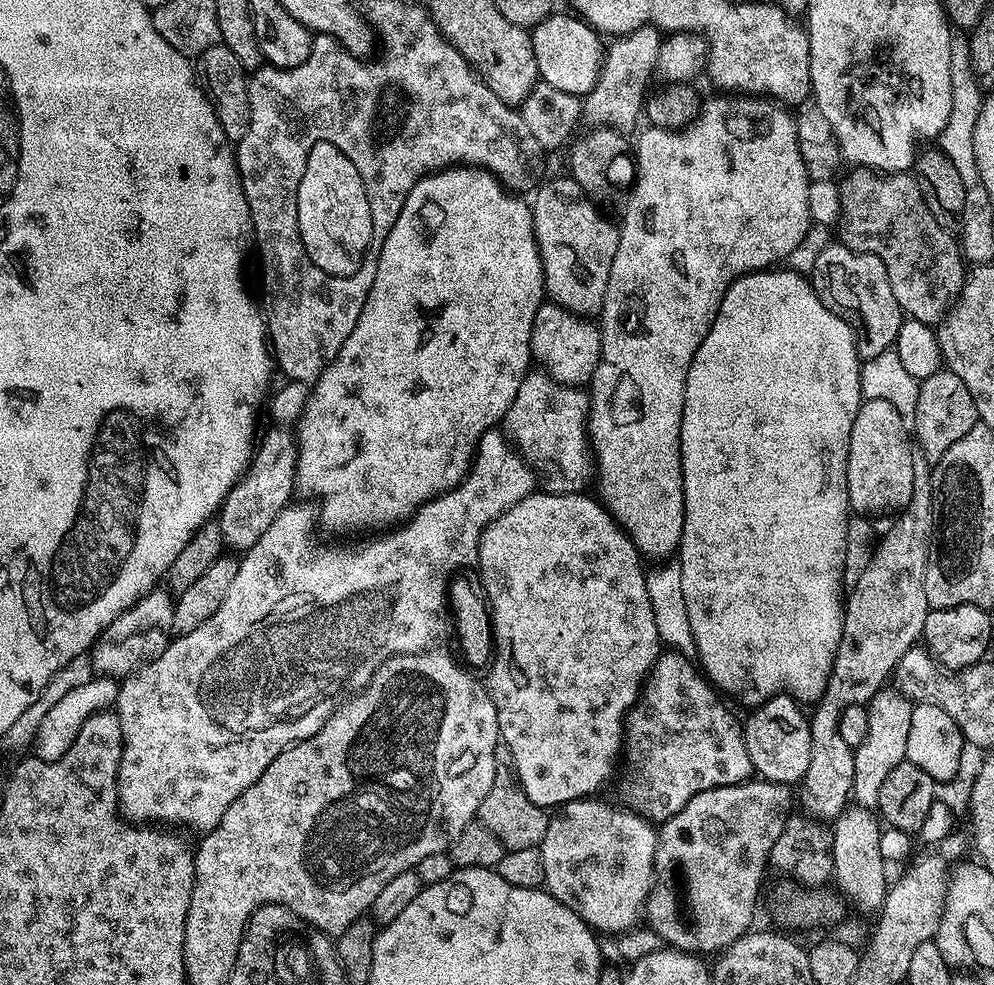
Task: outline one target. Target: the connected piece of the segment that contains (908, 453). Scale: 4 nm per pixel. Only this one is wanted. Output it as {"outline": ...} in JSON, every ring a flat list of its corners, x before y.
{"outline":[[864,400,854,426,851,427,850,450,847,452,847,488,849,509,865,516,896,514,911,500,914,488,911,441,904,437,905,420,896,408,882,400]]}

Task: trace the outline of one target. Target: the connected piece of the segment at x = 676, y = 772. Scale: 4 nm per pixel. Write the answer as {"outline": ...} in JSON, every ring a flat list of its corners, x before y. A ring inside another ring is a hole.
{"outline":[[661,658,656,661,655,668,650,673,650,679,645,683,642,689,642,699,637,703,631,716,626,722,626,760,632,763,632,804,637,816,643,816,649,822,663,822,674,818,674,814,678,814,678,810,682,810,686,806,686,802,690,802,690,798,694,798,694,794,702,794,702,790,714,790,718,786,730,786,731,784,743,784,745,780,753,775,752,763,748,760,746,754,746,746,744,745,744,734,741,725,736,724,736,720,720,705,721,697,713,690,713,687,701,676,695,676,690,669,679,659,672,660,667,664,667,659]]}

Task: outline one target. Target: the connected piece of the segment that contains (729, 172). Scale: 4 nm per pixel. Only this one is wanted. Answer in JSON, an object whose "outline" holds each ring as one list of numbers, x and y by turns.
{"outline":[[716,94,720,96,712,96,704,104,704,109,699,109,698,115,689,121,682,128,654,128,645,127,645,132,634,140,634,154,636,150,636,185,632,188,632,193,628,196,628,205,624,208,624,221,619,221,620,241,618,242,618,250,614,254,614,262,610,266,610,282,606,290,606,298,604,299,604,311,599,313,598,327,600,329,600,341,602,342,602,350,600,351,600,361,598,362,598,370,594,370,590,381,590,407,588,409,588,429,590,435,590,447,594,453,594,464,598,469,598,484,600,480,599,499,603,501,609,512,612,513,617,524,628,533,628,537,632,540,632,544,640,552,641,557,651,559,656,562,663,561,665,558,671,557,673,553,679,549,680,539,682,538,682,526,684,525,684,483,682,482,682,462,680,461,680,431,682,430,682,410,684,409,684,399,686,398,686,374,690,370,690,362,694,358,694,354,698,350,698,346,702,346,702,338,706,338,706,334,710,330,710,326,714,322,714,318,718,314,718,306,722,306,722,298,726,294,726,290,732,285,737,278,745,276,747,272,758,272,761,270,771,269,779,262,787,261,791,252,799,246,799,243,806,238,808,229,813,225,810,218,810,198,808,197,808,186,810,183,807,174,807,168,803,162,802,150,800,149,798,130,796,129,796,120,793,113,789,111,785,105,777,102,775,99,759,94]]}

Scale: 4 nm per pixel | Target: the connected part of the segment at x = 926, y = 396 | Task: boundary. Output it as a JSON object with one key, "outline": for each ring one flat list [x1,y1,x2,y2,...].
{"outline":[[941,370,930,378,919,381,914,417,914,425,916,424,914,440,916,444,920,443,919,455,923,456,930,465,937,464,942,454,946,454,946,450,950,450,950,446,954,446,954,442,962,438,962,434,970,434,970,430,977,422,974,398,970,398,970,390,966,390,966,382,962,382,962,378,958,378,953,372]]}

